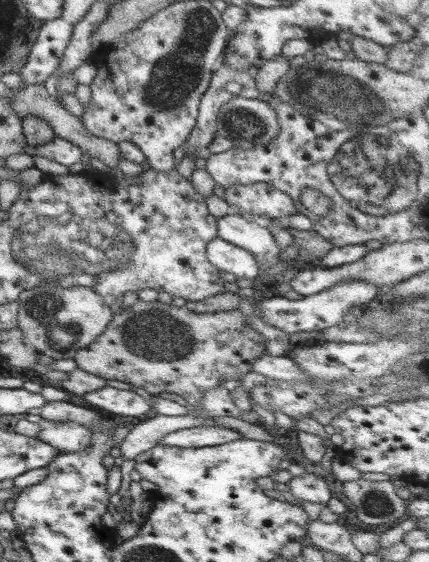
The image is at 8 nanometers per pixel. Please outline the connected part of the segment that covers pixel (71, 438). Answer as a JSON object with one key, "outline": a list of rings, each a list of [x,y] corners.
{"outline":[[[40,418],[37,424],[40,429],[37,439],[58,449],[60,454],[77,452],[90,445],[92,433],[75,421],[53,422]]]}

